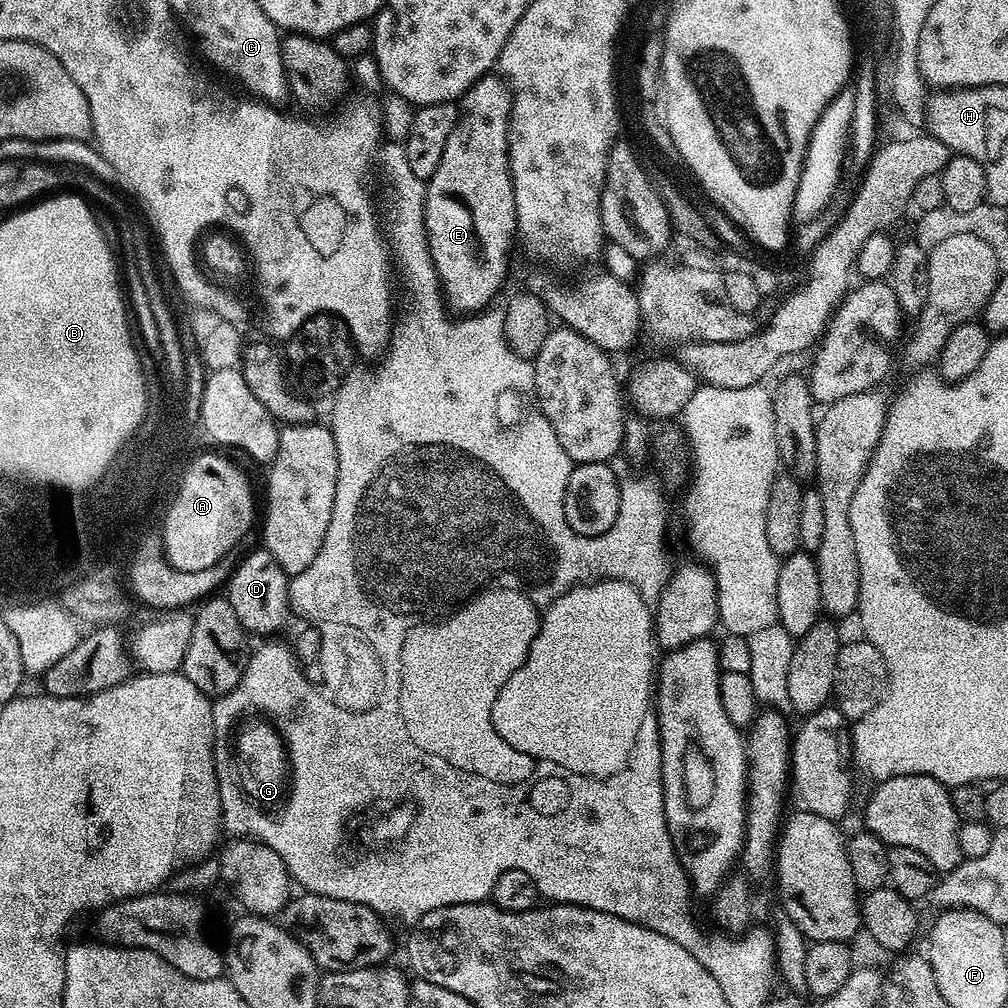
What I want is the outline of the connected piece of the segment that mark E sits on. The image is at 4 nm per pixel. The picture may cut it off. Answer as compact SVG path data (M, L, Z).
M489 74L466 90L458 107L460 113L454 130L450 130L442 162L438 162L438 170L434 170L424 189L424 229L445 305L456 314L475 314L489 307L499 294L508 276L512 236L514 240L517 235L514 186L508 165L508 117L512 114L512 93L499 75Z

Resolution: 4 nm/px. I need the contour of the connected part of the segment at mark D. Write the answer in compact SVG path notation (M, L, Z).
M259 551L250 553L241 564L239 561L235 565L226 584L226 599L234 606L234 614L238 614L238 622L245 633L272 636L282 631L294 617L292 602L288 599L290 578L269 552Z

